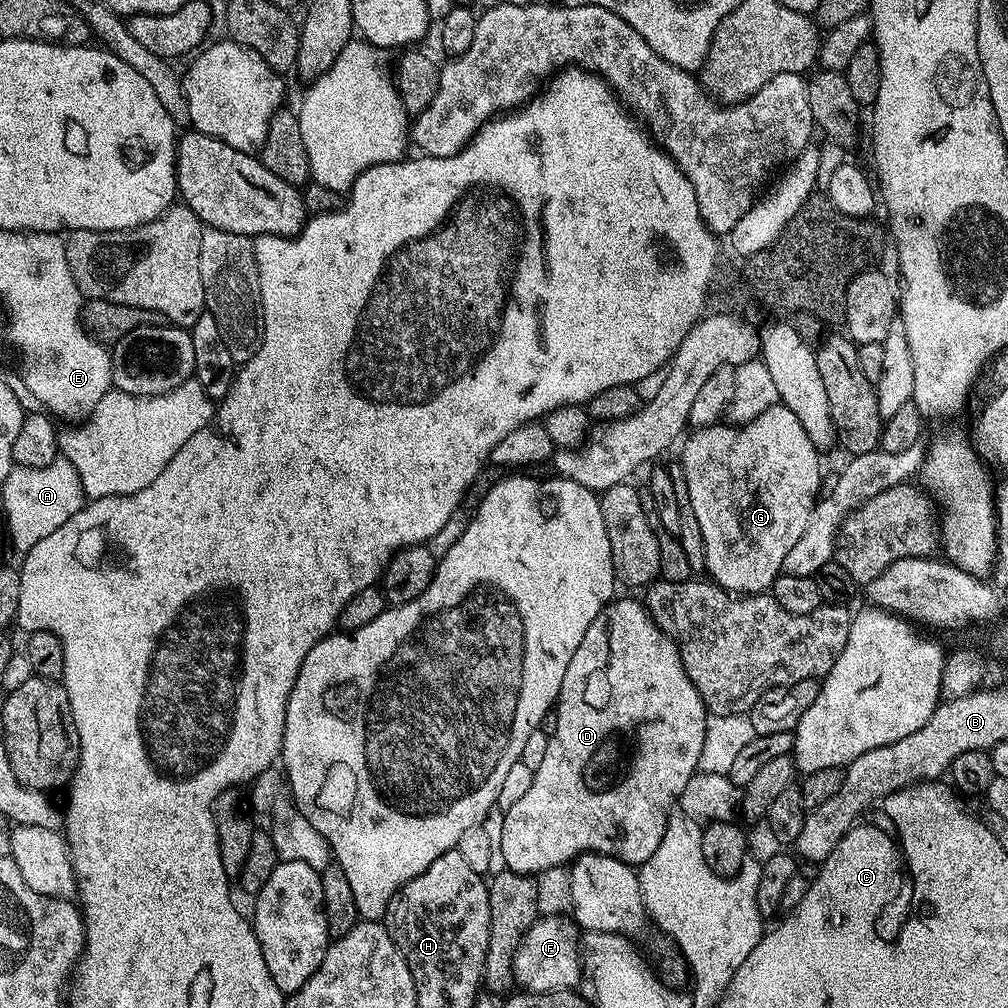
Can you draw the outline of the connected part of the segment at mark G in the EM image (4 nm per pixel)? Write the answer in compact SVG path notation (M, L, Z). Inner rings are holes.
M772 404L748 419L741 428L731 428L723 422L696 428L693 436L683 441L682 488L688 491L686 499L700 528L702 564L708 567L711 583L733 594L764 594L781 575L786 554L806 530L806 518L810 518L810 510L821 495L821 453L806 438L802 422L790 414L785 404Z

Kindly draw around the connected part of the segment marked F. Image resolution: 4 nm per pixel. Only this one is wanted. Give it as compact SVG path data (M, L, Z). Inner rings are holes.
M541 915L516 945L516 951L512 953L510 975L523 991L554 992L557 988L572 990L581 983L582 952L578 947L578 936L576 940L577 929L565 920L560 916Z

